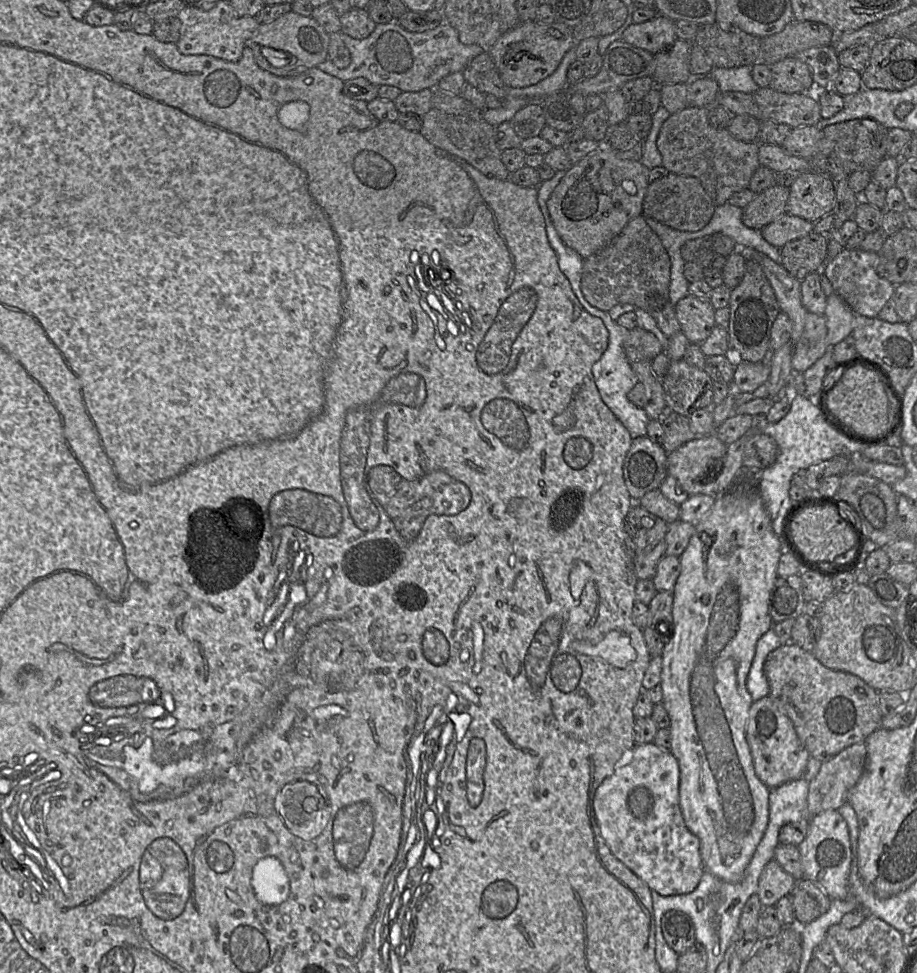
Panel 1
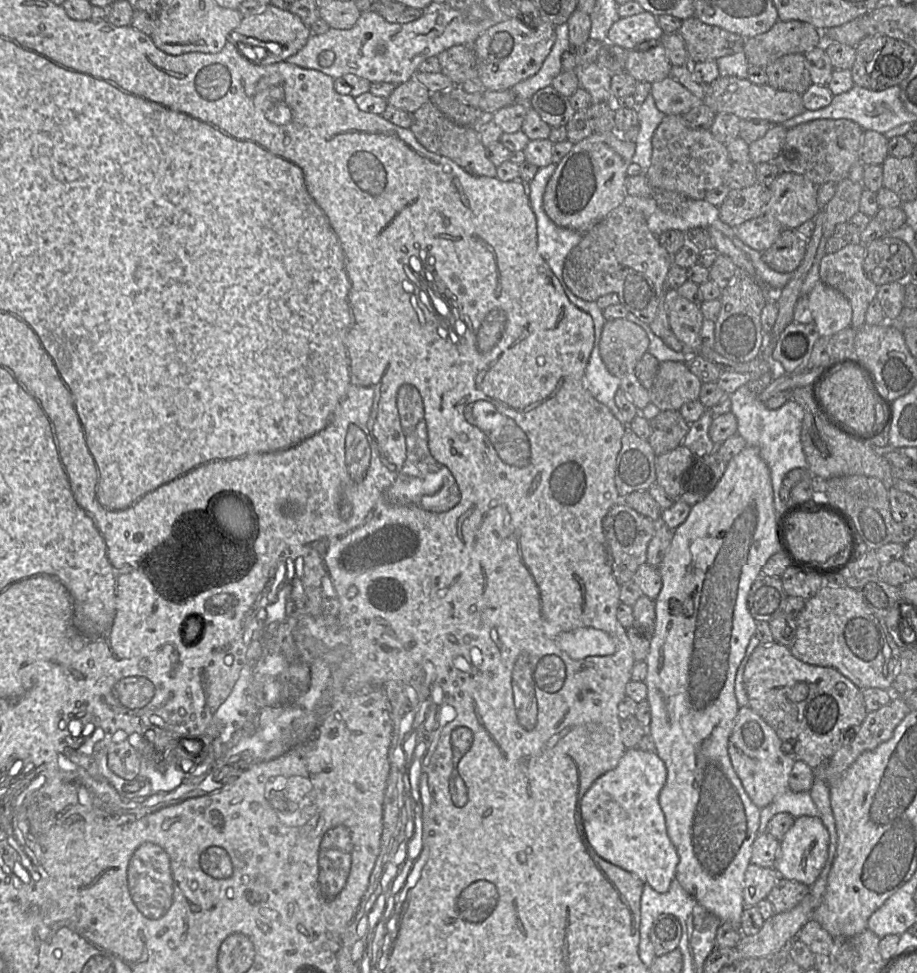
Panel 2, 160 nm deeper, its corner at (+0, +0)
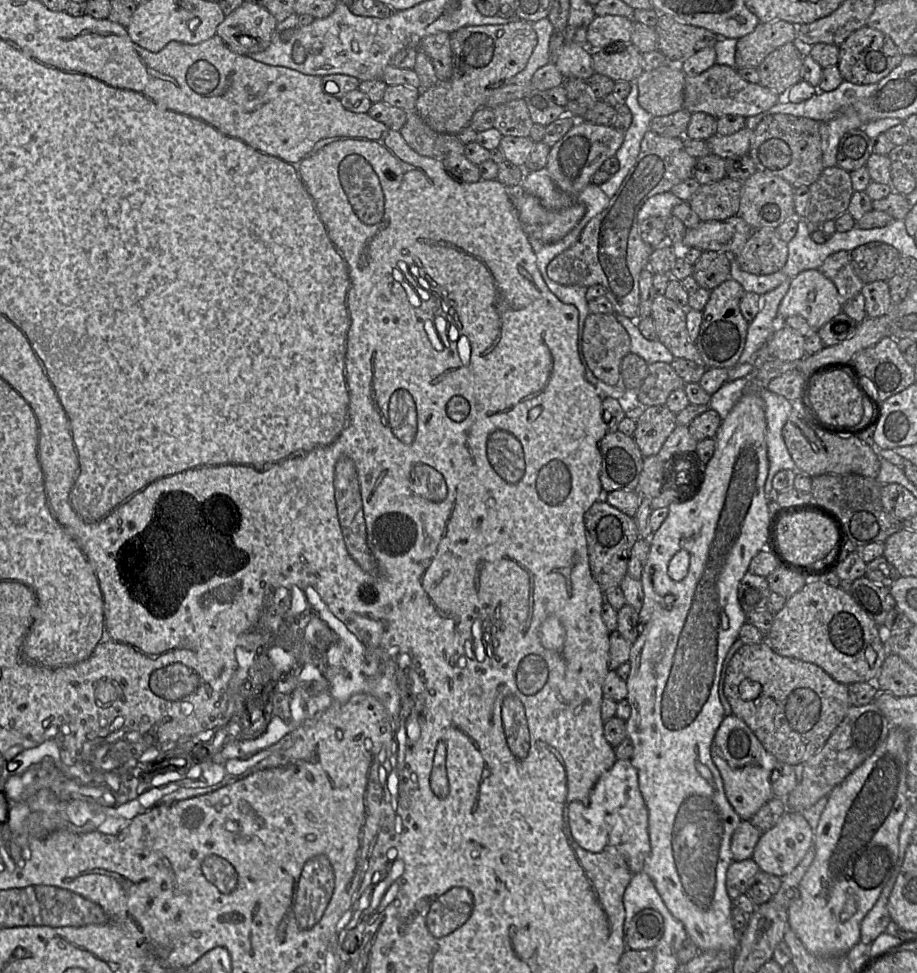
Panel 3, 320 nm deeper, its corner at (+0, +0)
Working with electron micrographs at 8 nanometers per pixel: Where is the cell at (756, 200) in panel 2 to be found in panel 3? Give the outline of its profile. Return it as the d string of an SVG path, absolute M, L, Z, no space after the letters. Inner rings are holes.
M729 177L700 184L688 204L701 221L724 220L737 215L741 189L742 182Z

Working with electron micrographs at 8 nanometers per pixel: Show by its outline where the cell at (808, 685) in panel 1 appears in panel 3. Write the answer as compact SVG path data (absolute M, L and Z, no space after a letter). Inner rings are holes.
M767 642L744 644L726 666L723 692L732 714L754 733L767 752L778 762L802 766L824 746L852 706L848 686L828 675L822 668L795 658L780 656Z

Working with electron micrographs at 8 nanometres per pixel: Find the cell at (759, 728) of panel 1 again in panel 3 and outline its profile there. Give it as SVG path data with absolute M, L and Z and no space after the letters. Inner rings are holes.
M734 714L725 716L719 725L711 744L711 757L721 775L728 802L742 820L749 821L773 797L770 775L778 761Z

